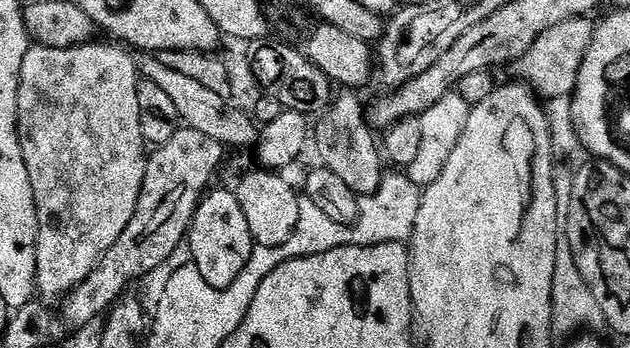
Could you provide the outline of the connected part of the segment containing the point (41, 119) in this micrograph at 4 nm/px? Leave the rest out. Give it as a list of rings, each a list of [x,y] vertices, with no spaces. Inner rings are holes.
[[[88,41],[79,43],[75,47],[46,47],[32,45],[27,50],[23,62],[22,81],[19,83],[19,113],[21,116],[21,131],[25,136],[25,150],[29,156],[31,174],[34,178],[38,194],[41,196],[41,222],[39,225],[39,249],[37,291],[40,296],[57,295],[64,297],[75,287],[81,285],[97,264],[105,256],[107,250],[113,245],[126,226],[133,220],[137,209],[138,198],[141,197],[142,186],[145,185],[149,149],[147,151],[147,135],[143,132],[143,113],[145,103],[139,100],[139,81],[141,82],[141,67],[130,55],[126,46],[115,43],[95,43]]]

